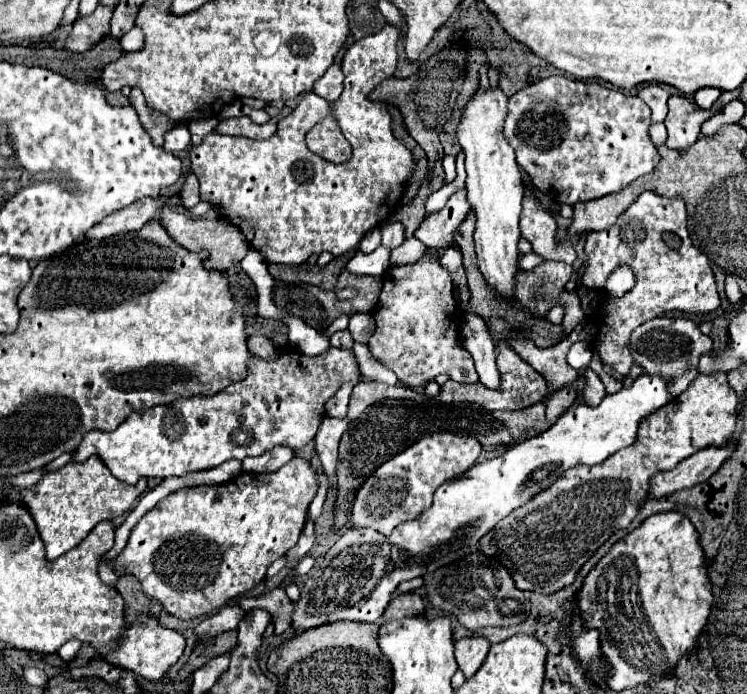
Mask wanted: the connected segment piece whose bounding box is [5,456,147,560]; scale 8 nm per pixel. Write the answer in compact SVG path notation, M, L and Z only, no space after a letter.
M91 456L85 462L69 462L67 466L47 472L35 486L21 490L21 492L7 492L7 500L23 500L25 506L31 510L31 516L37 524L41 540L47 550L47 558L55 560L75 548L93 526L101 520L113 520L123 512L131 510L133 502L145 492L147 480L141 478L135 486L117 480L111 476L107 466L99 456Z

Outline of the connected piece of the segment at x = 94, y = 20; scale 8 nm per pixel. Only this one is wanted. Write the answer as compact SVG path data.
M97 8L89 16L81 16L73 22L73 30L67 38L65 48L71 52L85 52L97 44L105 34L109 34L109 20L113 8Z

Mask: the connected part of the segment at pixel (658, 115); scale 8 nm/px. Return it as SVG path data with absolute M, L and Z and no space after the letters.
M649 84L637 94L651 108L651 122L663 122L667 116L667 98L669 92L657 84Z

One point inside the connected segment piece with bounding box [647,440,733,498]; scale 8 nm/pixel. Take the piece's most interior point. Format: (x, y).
(698, 468)

